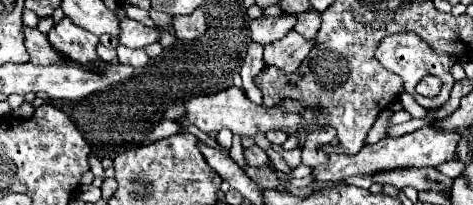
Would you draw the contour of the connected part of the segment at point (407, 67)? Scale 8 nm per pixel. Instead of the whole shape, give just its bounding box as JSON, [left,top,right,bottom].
[375,33,457,111]

